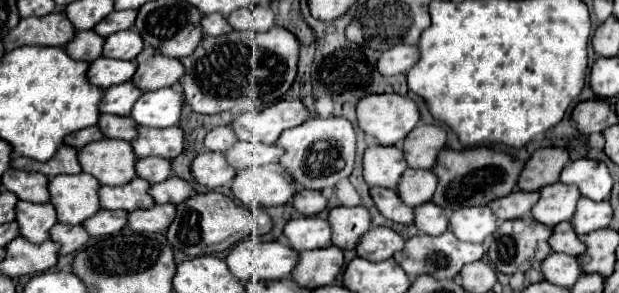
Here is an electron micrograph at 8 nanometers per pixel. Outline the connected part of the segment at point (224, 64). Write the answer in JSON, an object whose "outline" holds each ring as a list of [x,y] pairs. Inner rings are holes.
{"outline":[[[272,27],[264,33],[232,31],[228,35],[204,37],[196,51],[182,57],[186,73],[180,79],[184,87],[184,101],[196,113],[216,113],[216,97],[252,97],[264,105],[280,99],[292,85],[298,71],[298,39],[282,29]]]}

